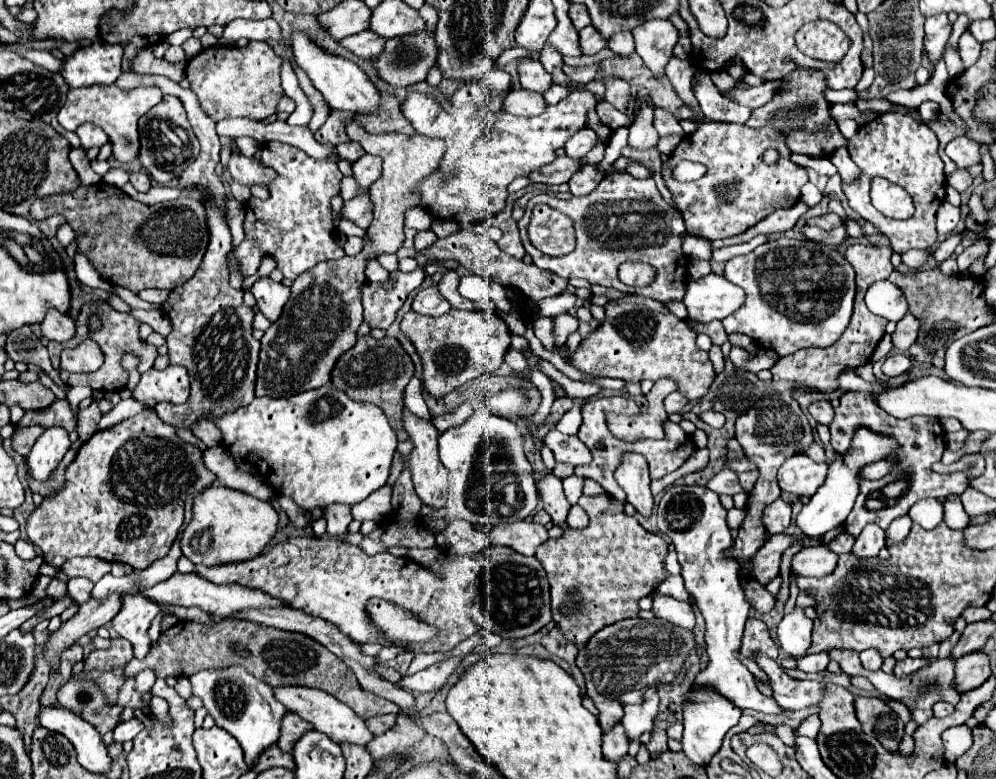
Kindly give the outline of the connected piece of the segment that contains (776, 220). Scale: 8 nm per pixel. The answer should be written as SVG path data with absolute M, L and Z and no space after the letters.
M798 201L794 207L790 209L778 209L772 215L768 215L764 221L760 221L756 227L748 229L742 235L730 237L730 239L720 239L720 241L712 241L712 251L714 249L722 249L722 247L730 247L730 245L738 245L738 243L746 243L756 235L774 235L774 233L784 233L788 229L792 229L796 225L796 221L808 211L810 207L804 201Z

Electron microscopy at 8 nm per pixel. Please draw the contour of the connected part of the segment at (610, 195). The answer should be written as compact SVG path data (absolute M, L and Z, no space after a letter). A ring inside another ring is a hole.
M614 173L604 177L600 185L586 197L572 197L568 201L560 201L554 195L546 195L546 193L534 195L524 209L524 217L518 221L518 229L526 253L532 257L532 263L542 271L552 271L564 279L582 277L592 285L596 283L602 287L618 289L622 293L638 293L644 297L652 297L660 303L684 299L686 283L688 283L688 271L686 271L688 257L682 253L682 241L686 235L684 219L680 217L680 213L676 213L676 209L672 209L662 199L652 179L634 179L628 173ZM538 203L546 203L552 209L568 213L574 219L578 245L566 257L554 259L538 251L534 245L530 245L526 237L526 227L530 223L532 207ZM622 261L650 263L658 271L654 285L646 289L624 285L618 279L618 265Z

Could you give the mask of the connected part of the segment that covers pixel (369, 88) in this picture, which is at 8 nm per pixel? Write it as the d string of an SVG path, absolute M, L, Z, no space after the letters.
M294 33L292 49L296 55L296 63L306 71L312 85L322 93L322 97L326 99L326 103L332 109L346 109L346 111L352 111L354 115L370 115L380 109L378 87L360 71L360 67L356 63L322 51L304 33Z

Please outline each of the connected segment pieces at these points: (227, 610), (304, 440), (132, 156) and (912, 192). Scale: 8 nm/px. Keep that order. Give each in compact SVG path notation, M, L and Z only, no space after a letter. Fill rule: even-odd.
M178 571L170 579L154 585L150 589L144 589L144 595L158 605L200 607L202 611L206 611L218 619L230 617L232 613L238 613L240 609L252 609L252 607L264 607L264 605L284 605L282 601L272 601L272 597L264 597L264 593L260 593L258 589L244 589L242 585L216 585L204 577L198 577L196 573L184 575Z
M324 385L316 391L300 393L288 399L254 399L248 407L224 415L214 423L222 431L224 445L230 453L260 465L262 477L276 489L276 493L292 497L302 509L308 511L314 507L326 507L330 503L354 505L384 487L398 445L396 433L376 405L354 401L332 385Z
M100 85L92 89L70 89L64 107L58 113L58 121L64 129L76 131L82 123L92 121L106 129L110 143L114 145L112 161L114 163L130 163L136 161L136 153L140 149L138 143L138 119L162 101L162 93L158 87L136 87L130 91L122 91L116 85Z
M886 113L878 115L874 121L862 125L858 133L848 141L848 151L852 161L860 167L860 177L852 183L842 183L842 191L848 199L848 205L866 221L870 221L878 233L882 233L894 253L902 255L908 249L928 249L936 243L936 211L938 203L946 197L946 175L944 163L938 157L938 137L934 131L912 117L904 117L900 113ZM874 177L884 177L890 183L906 189L906 193L914 201L914 215L906 221L896 221L882 215L870 203L870 185Z

